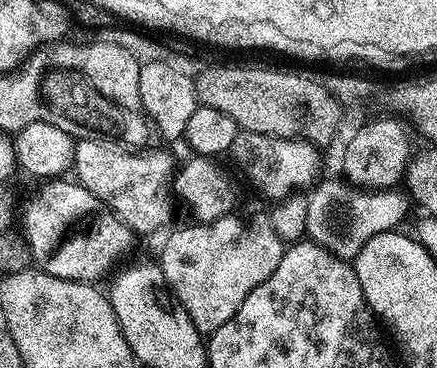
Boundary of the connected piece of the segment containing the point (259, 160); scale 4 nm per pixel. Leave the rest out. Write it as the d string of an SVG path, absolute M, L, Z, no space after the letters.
M241 131L230 149L246 178L269 200L286 198L293 192L302 192L319 181L318 169L322 166L319 147L301 138L273 138L263 134Z

